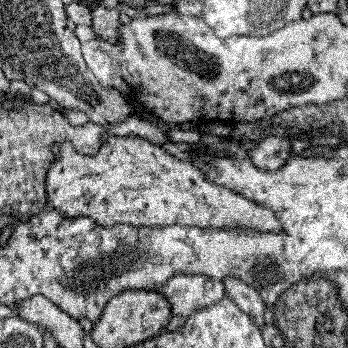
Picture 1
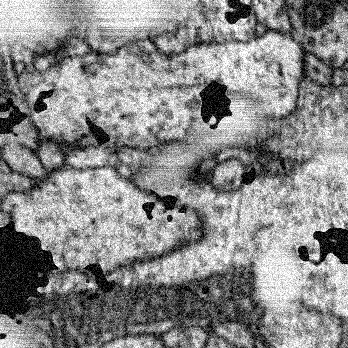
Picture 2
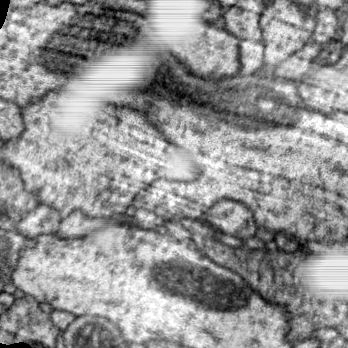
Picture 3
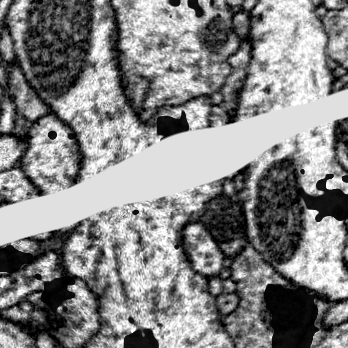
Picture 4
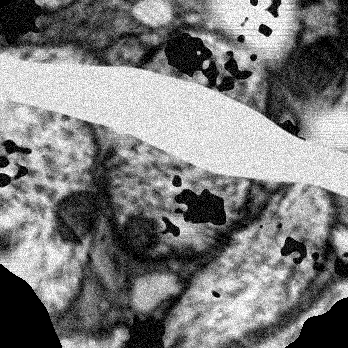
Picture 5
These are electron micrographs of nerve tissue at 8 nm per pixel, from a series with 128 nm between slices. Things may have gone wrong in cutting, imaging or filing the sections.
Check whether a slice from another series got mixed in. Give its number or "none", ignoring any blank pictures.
5

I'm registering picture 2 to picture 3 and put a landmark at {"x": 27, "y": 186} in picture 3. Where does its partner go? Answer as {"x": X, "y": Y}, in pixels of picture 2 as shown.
{"x": 4, "y": 183}

